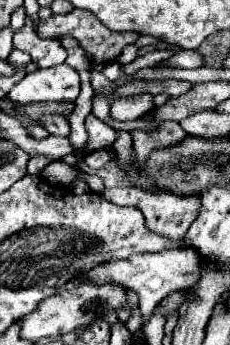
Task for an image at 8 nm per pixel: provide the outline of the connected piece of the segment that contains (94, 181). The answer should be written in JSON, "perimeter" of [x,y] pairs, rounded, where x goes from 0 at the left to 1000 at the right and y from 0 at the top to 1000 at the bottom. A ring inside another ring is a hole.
{"perimeter":[[[352,499],[352,504],[343,504],[343,516],[352,516],[352,522],[370,522],[370,528],[387,533],[396,557],[422,557],[422,562],[439,562],[439,557],[448,557],[448,522],[439,522],[430,510],[387,504],[387,499]]]}

